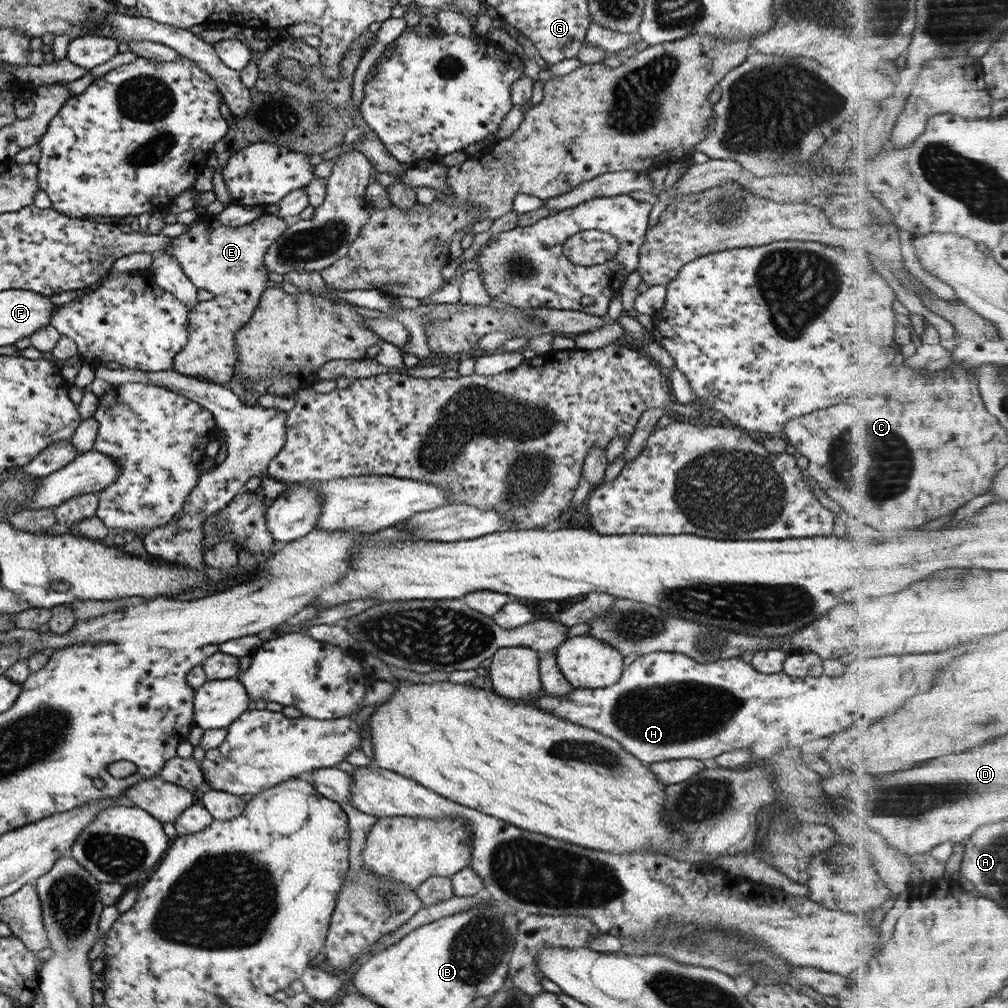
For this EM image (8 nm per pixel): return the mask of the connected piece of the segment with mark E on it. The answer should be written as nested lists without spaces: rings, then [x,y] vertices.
[[[206,212],[199,215],[199,221],[189,223],[189,230],[177,237],[170,238],[170,244],[164,246],[162,252],[170,254],[181,267],[184,275],[193,283],[196,289],[211,292],[211,300],[201,301],[207,304],[205,312],[187,313],[187,340],[182,350],[175,354],[172,362],[172,369],[183,376],[206,378],[213,384],[225,385],[232,376],[236,363],[234,334],[241,328],[251,316],[261,293],[266,289],[265,283],[268,281],[267,271],[264,268],[265,251],[271,243],[286,229],[288,222],[281,220],[275,215],[263,214],[255,224],[243,225],[239,227],[223,226],[216,224],[216,216],[207,215]]]

